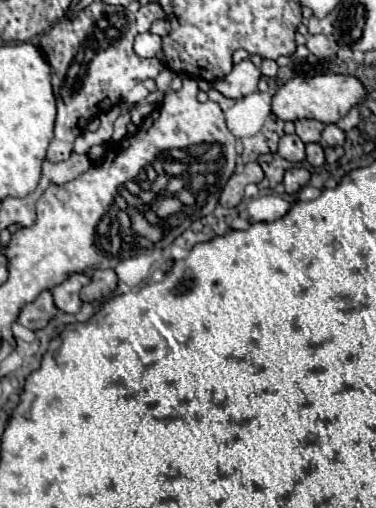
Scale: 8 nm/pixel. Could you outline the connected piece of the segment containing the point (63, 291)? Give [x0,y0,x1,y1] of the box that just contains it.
[50,274,90,314]

